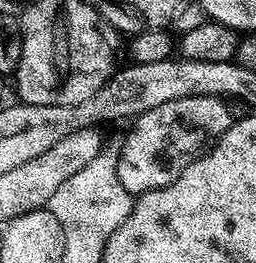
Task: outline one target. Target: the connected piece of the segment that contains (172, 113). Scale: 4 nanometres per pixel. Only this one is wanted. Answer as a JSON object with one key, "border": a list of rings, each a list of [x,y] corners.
{"border":[[[187,95],[178,101],[166,101],[166,105],[158,105],[158,109],[150,109],[137,116],[131,124],[132,132],[124,139],[120,147],[120,160],[114,163],[120,185],[133,197],[139,197],[146,191],[170,185],[180,176],[182,171],[194,160],[200,158],[216,140],[230,129],[234,115],[228,112],[229,104],[215,95]]]}

